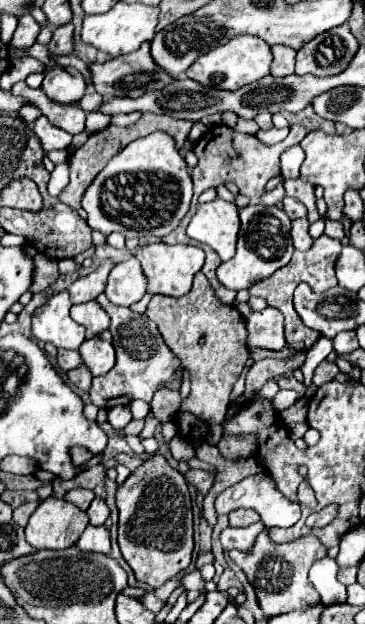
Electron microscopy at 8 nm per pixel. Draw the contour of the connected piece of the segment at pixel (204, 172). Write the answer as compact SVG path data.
M216 125L212 129L208 129L198 145L194 147L194 153L198 157L198 165L192 169L192 181L194 181L194 197L192 197L192 205L190 205L190 211L186 213L186 217L180 221L178 229L174 229L170 235L166 235L162 241L168 243L168 245L176 245L176 243L186 243L186 245L196 245L196 241L192 241L188 235L186 235L186 225L190 223L192 215L196 213L196 205L198 205L198 197L200 193L204 193L206 189L210 187L218 187L218 185L226 185L228 181L232 181L234 185L238 185L240 193L250 197L252 201L258 201L264 193L264 187L266 183L272 179L272 177L278 177L280 175L280 155L282 151L286 151L290 145L298 145L302 141L302 137L306 135L308 131L300 125L294 125L290 127L290 135L276 143L276 145L264 145L256 135L248 135L248 133L238 133L226 125Z

